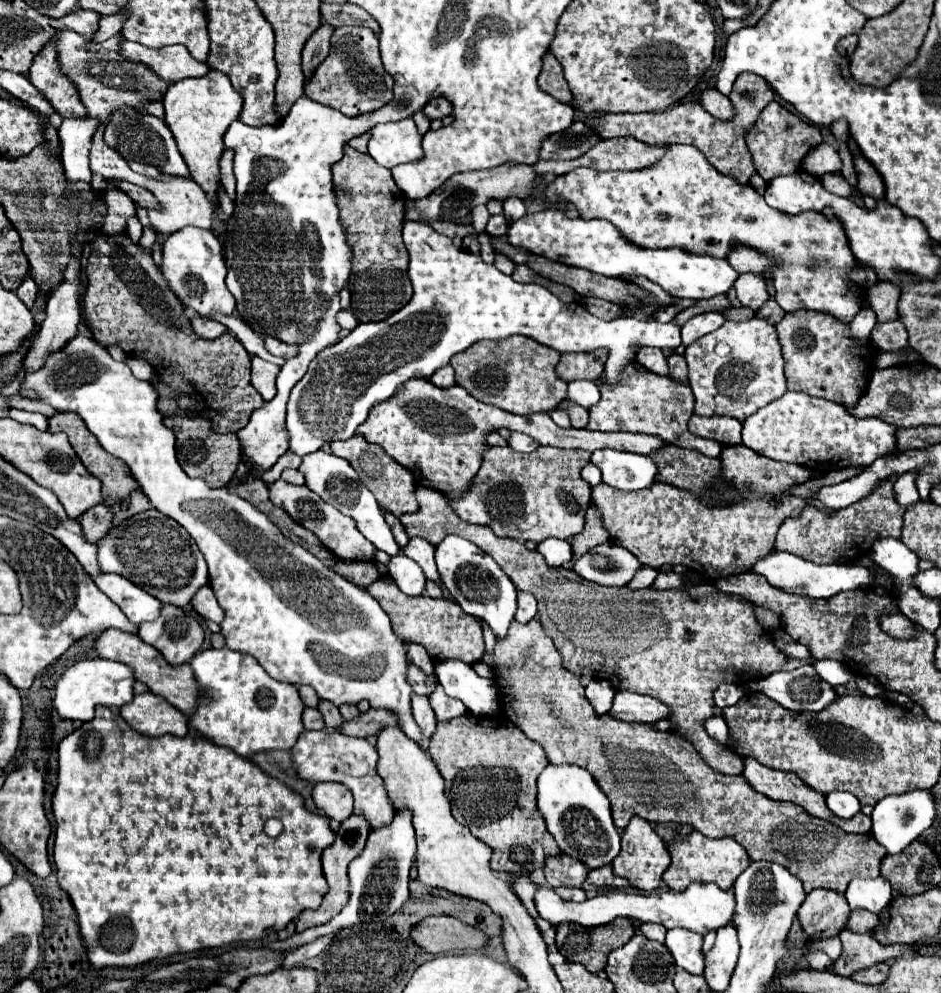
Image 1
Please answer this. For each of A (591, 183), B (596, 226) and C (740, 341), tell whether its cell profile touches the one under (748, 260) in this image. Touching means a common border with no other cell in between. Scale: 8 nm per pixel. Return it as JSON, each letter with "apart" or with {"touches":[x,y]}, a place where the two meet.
{"A":{"touches":[755,250]},"B":{"touches":[731,267]},"C":"apart"}

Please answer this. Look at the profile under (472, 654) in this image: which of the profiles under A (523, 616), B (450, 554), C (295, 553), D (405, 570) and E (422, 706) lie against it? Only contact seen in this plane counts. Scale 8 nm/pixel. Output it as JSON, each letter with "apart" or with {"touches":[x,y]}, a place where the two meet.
{"A":"apart","B":{"touches":[466,612]},"C":{"touches":[387,616]},"D":{"touches":[401,590]},"E":"apart"}

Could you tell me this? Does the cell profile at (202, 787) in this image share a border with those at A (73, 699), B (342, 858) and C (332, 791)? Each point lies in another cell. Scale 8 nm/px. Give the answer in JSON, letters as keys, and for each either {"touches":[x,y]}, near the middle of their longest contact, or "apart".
{"A":{"touches":[94,712]},"B":{"touches":[323,876]},"C":{"touches":[329,818]}}

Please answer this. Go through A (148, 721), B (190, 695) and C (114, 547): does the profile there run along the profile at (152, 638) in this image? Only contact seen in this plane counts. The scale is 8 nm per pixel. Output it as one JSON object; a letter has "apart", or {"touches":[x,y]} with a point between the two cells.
{"A":"apart","B":{"touches":[160,653]},"C":{"touches":[174,606]}}

